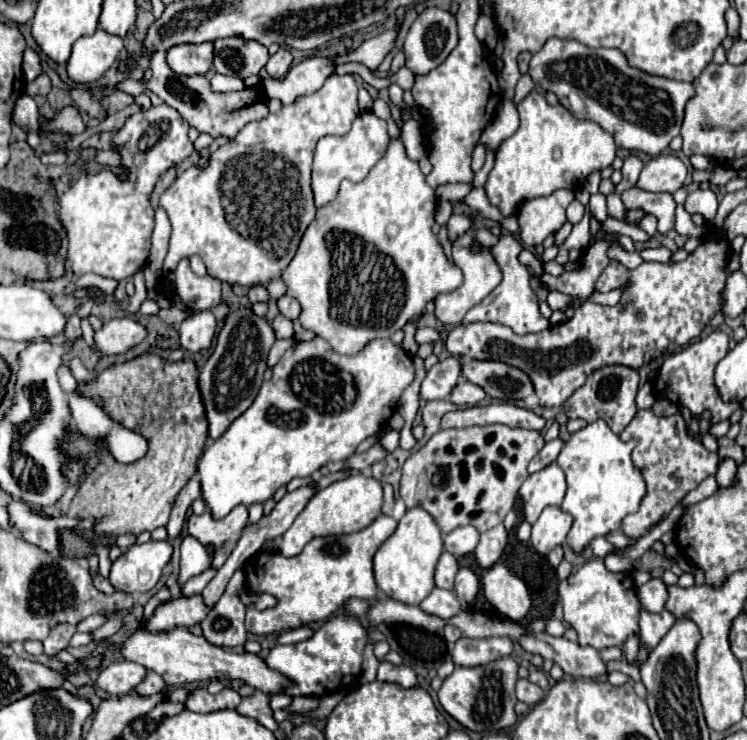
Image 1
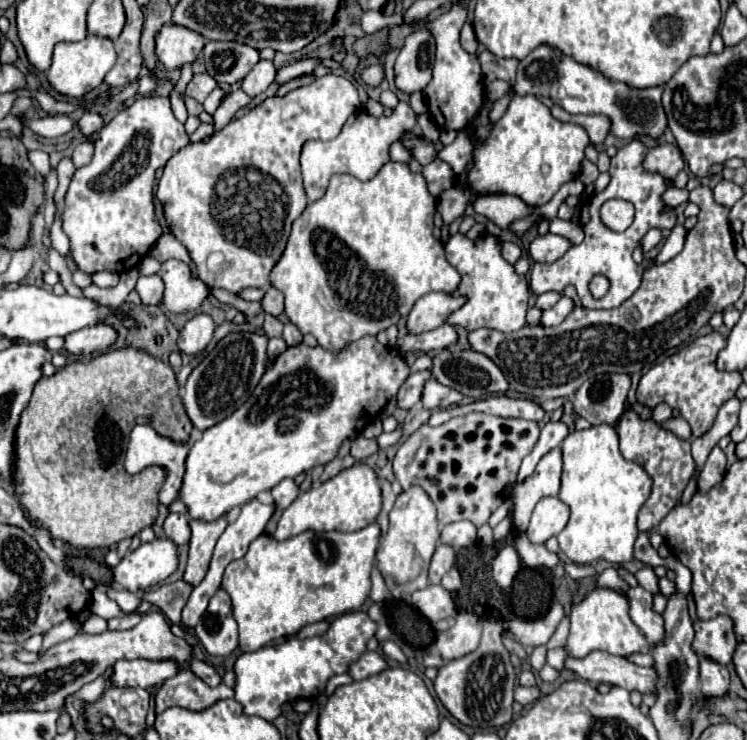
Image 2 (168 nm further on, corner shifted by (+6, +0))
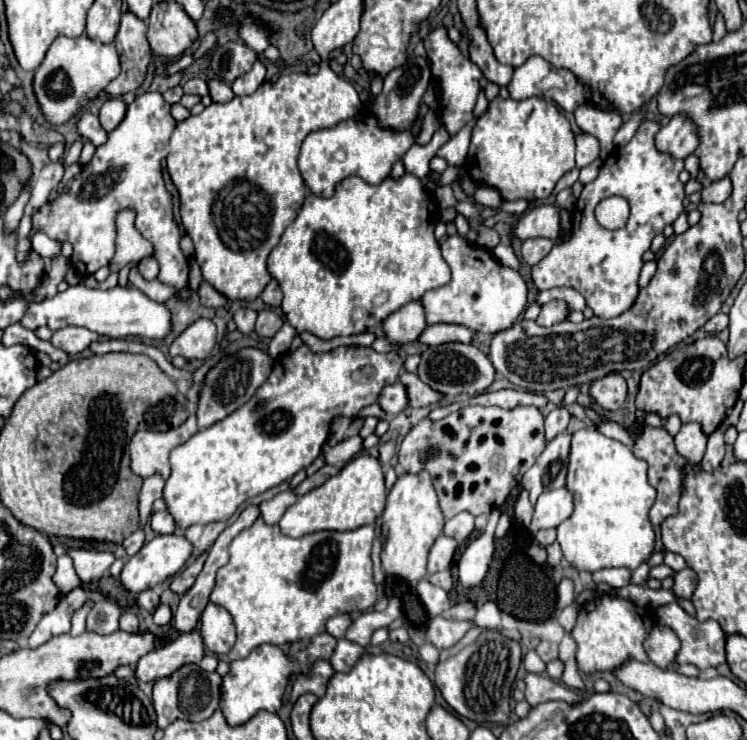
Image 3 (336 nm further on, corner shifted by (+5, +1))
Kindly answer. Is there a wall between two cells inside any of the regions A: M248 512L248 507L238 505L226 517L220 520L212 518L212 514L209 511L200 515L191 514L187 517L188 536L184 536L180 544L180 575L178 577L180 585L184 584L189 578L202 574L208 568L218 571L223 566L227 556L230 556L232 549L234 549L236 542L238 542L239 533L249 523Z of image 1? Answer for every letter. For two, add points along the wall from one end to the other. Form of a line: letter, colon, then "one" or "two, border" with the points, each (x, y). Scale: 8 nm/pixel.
A: two, border (188, 535), (195, 537), (201, 543), (212, 548), (209, 563), (211, 567)

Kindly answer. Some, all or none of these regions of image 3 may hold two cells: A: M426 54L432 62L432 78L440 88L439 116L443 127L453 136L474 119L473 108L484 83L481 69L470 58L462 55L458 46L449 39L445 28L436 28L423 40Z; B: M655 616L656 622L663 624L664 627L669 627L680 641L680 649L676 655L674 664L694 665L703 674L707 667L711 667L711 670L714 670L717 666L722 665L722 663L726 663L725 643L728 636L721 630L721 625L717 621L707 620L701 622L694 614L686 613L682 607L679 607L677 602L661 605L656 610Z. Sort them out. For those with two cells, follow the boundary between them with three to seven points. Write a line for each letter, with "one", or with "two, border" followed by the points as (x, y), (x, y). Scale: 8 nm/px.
A: one
B: one

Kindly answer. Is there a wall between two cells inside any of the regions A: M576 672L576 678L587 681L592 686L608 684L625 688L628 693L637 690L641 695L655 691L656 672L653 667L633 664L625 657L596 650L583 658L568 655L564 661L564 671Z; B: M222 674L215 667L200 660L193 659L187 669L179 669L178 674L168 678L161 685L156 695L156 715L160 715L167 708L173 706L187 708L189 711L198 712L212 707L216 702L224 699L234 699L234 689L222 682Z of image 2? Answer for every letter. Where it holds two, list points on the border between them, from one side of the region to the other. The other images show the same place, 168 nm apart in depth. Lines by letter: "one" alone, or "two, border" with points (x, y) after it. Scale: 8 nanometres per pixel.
A: one
B: two, border (188, 667), (211, 687), (221, 682)

